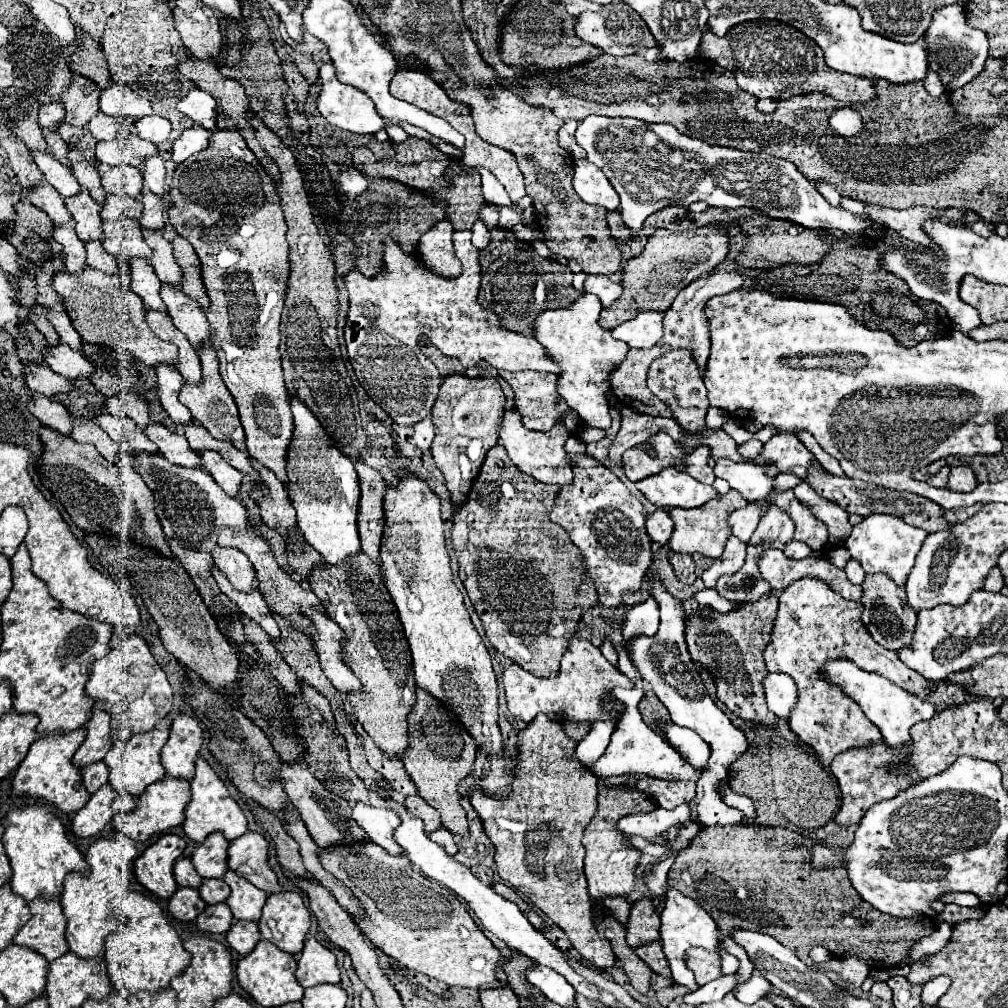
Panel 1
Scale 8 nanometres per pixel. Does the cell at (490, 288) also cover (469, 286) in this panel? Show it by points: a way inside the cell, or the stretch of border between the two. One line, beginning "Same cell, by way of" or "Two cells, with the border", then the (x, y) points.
Two cells, with the border (480, 249), (479, 260), (481, 263), (482, 280), (478, 301), (481, 306), (493, 309), (505, 327)

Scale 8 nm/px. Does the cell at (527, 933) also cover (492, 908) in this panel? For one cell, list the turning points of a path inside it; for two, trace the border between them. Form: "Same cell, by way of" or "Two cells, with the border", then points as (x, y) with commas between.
Same cell, by way of (503, 932)

